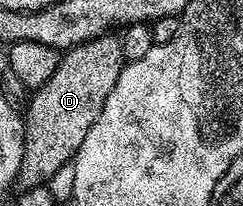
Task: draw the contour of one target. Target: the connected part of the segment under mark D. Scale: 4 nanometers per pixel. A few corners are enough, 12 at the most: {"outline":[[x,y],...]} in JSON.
{"outline":[[115,33],[60,54],[25,110],[20,188],[74,160],[124,62]]}

